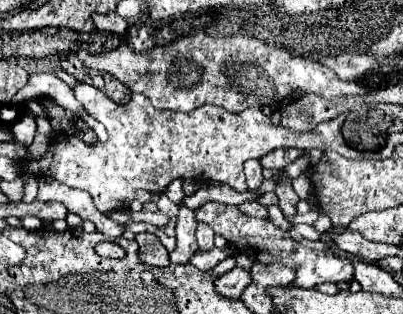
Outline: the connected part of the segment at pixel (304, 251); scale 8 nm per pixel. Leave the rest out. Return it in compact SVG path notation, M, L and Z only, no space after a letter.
M206 203L196 211L196 221L210 225L216 235L222 235L226 241L230 241L238 251L242 251L252 261L282 263L282 265L292 267L296 271L296 279L292 281L292 287L312 289L318 283L338 283L338 281L354 279L354 269L348 259L336 257L330 251L310 249L310 247L294 241L288 233L280 231L268 219L256 219L256 217L242 215L238 211L238 207L230 207L230 205L222 205L222 203Z

